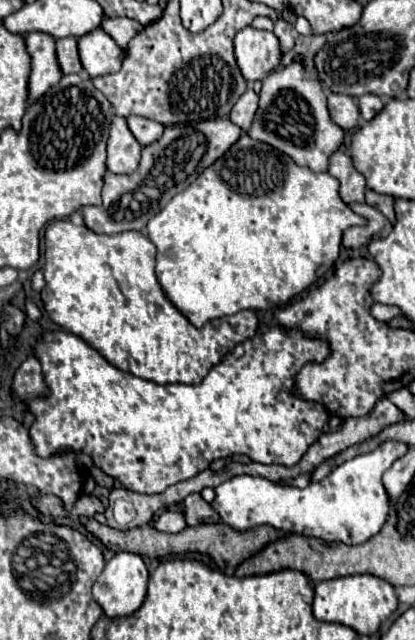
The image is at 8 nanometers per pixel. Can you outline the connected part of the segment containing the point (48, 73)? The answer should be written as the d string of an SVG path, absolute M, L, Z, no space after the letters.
M27 33L25 47L31 57L31 73L29 73L29 103L45 95L53 83L57 83L63 73L55 55L55 39L47 33Z

